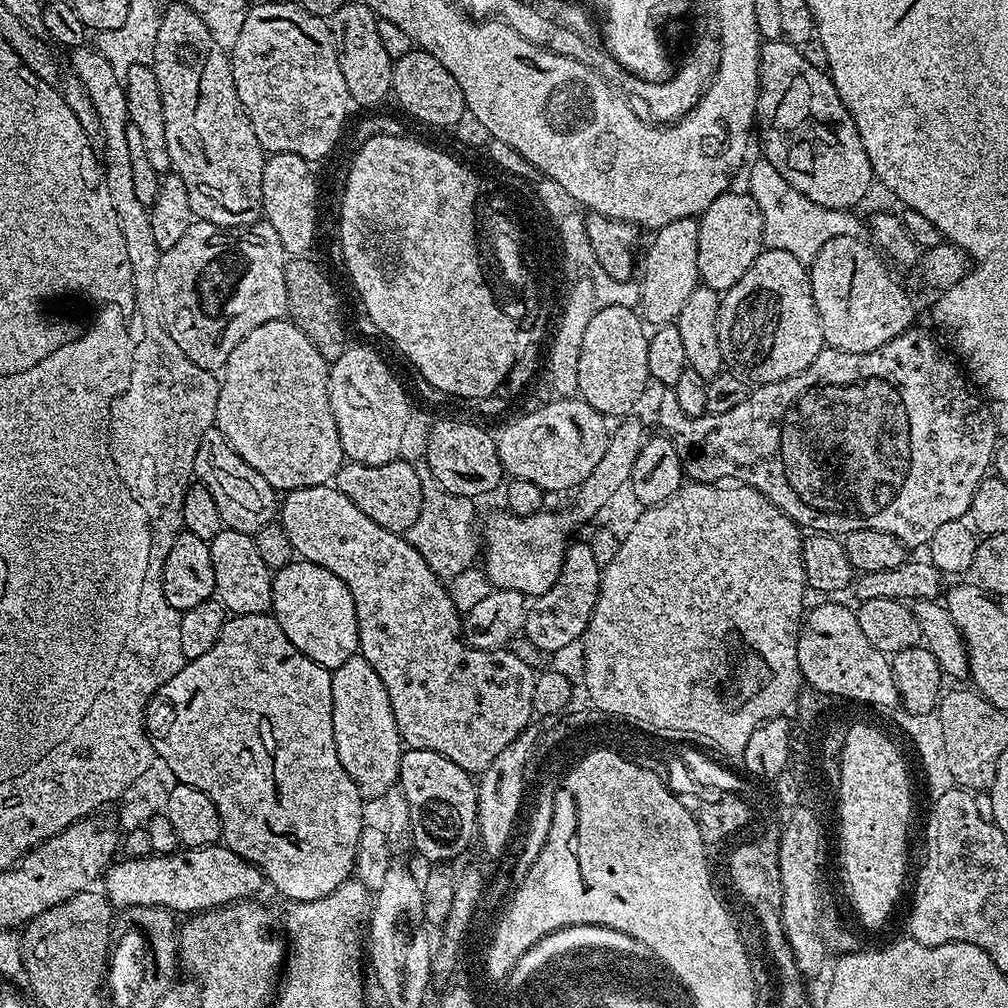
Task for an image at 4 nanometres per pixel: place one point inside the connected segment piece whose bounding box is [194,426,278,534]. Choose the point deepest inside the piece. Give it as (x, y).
(247, 502)

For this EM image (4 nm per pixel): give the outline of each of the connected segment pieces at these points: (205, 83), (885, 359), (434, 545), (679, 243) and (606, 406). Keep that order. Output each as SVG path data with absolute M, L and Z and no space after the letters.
M187 3L172 4L165 7L160 14L160 25L158 26L158 38L154 42L154 58L151 68L158 78L158 86L162 89L162 114L166 114L166 150L170 150L170 162L175 175L186 182L186 194L190 194L190 210L193 217L205 220L211 224L217 224L219 228L247 228L249 224L257 223L261 219L264 207L262 206L262 170L266 153L254 135L254 126L250 126L250 118L238 98L238 90L234 90L234 74L232 73L232 61L229 53L214 42L214 37L207 29L206 22L201 13L195 8L189 8Z
M909 330L898 334L898 338L886 342L886 346L870 350L866 354L850 354L826 346L820 351L818 358L814 358L814 362L806 366L806 370L785 380L753 387L744 397L749 396L745 400L737 399L735 404L726 410L726 414L717 416L686 414L686 410L678 406L675 391L668 390L663 395L662 406L656 412L655 423L660 423L659 431L668 437L674 450L678 450L684 475L689 481L698 484L721 482L748 484L761 492L767 500L774 502L774 506L778 506L778 510L782 510L782 514L786 514L799 524L801 529L811 530L813 533L843 534L854 530L882 530L901 540L909 549L923 549L928 540L934 538L938 526L967 517L970 502L974 502L974 490L978 490L978 486L993 467L998 447L998 433L993 409L988 409L987 403L980 404L981 397L970 387L965 373L944 357L943 350L926 333L916 331Z
M427 461L415 463L415 473L422 485L422 509L418 520L408 528L406 538L418 550L426 564L443 580L454 578L460 572L473 567L480 552L477 534L475 501L468 496L452 495L434 478Z
M695 216L678 218L678 222L666 222L666 226L655 229L652 245L648 248L648 253L642 256L642 272L644 268L644 277L639 277L640 303L639 311L643 319L649 325L659 326L662 324L673 323L678 314L682 314L682 305L694 294L694 290L700 284L700 275L698 274L698 230L700 229L699 219Z
M621 305L601 307L586 328L578 363L578 396L605 418L631 413L638 394L649 378L646 350L649 333L643 319L633 309Z

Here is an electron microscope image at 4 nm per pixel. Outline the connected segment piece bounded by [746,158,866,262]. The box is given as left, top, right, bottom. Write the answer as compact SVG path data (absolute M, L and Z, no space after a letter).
M760 158L748 172L748 184L746 190L758 202L758 210L762 210L762 222L764 223L764 246L774 250L786 250L786 254L794 254L794 258L805 262L811 262L830 242L830 238L842 238L843 236L863 237L866 232L866 224L859 220L852 210L843 208L827 208L818 206L818 202L810 202L802 190L794 190L769 160Z

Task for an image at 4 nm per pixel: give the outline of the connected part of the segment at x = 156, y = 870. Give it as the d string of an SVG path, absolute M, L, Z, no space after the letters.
M223 843L211 844L205 848L181 847L168 856L151 854L132 859L120 858L102 877L102 891L113 909L131 910L138 906L158 906L169 908L173 914L199 914L209 912L212 908L226 908L230 904L239 904L242 900L256 898L263 888L266 888L264 875L253 864L234 854L234 850L224 847Z

